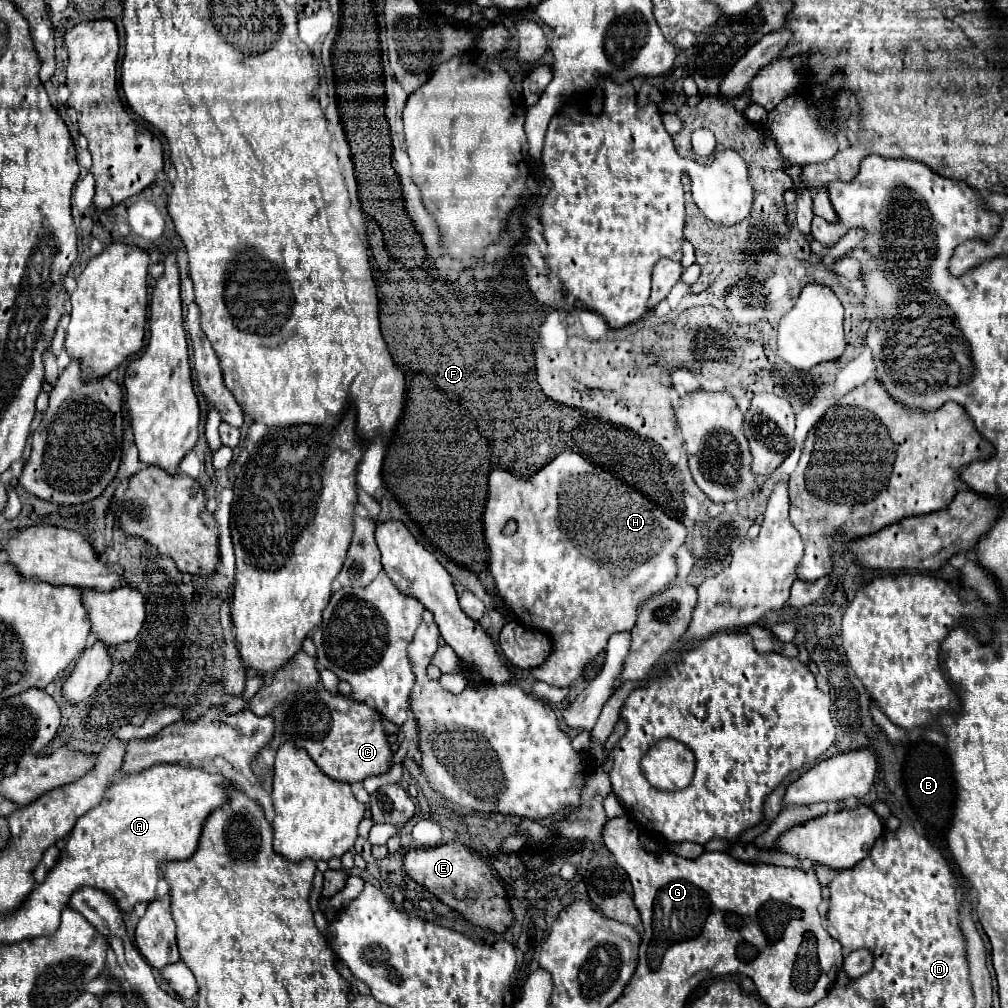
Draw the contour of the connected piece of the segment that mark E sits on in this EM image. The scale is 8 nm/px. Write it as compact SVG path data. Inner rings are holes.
M447 842L441 846L407 850L403 854L403 868L411 880L415 880L419 886L431 892L435 898L439 898L445 906L459 912L467 922L497 934L507 932L507 928L513 924L513 912L505 896L505 890L499 882L491 880L493 876L489 866L481 862L479 856L461 842Z

